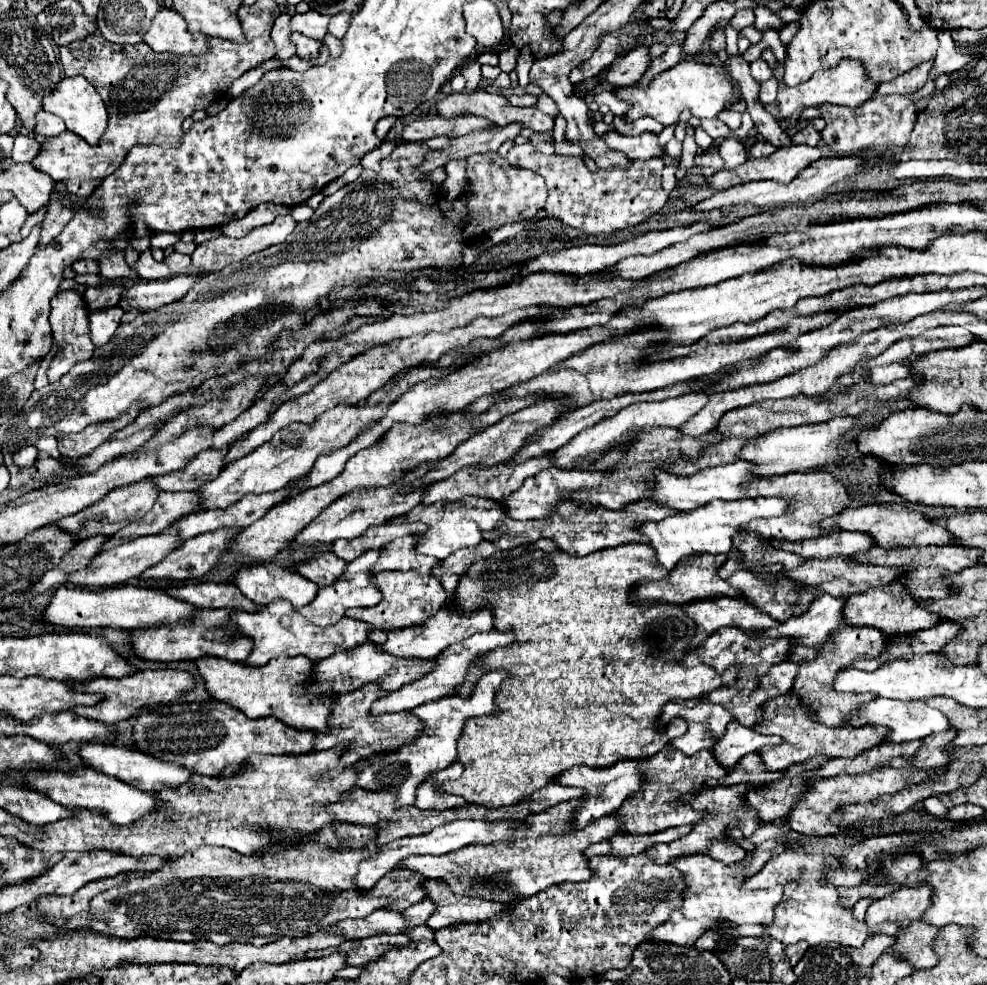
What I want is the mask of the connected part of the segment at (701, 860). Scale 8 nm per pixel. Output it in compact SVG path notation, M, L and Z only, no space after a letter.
M694 853L694 855L682 855L670 859L670 863L684 875L684 891L682 891L682 905L672 911L666 923L658 925L652 931L652 939L674 943L674 945L694 945L694 941L704 933L714 929L718 923L760 923L766 925L772 921L774 907L782 899L782 887L772 889L758 889L750 891L740 887L740 881L744 877L736 877L740 871L738 867L724 865L720 861L714 861L706 853Z

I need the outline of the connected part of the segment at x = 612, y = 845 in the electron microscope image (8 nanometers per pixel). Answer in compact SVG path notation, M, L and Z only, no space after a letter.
M672 827L668 831L658 833L646 833L646 835L630 835L630 833L618 833L606 841L594 843L588 849L584 849L584 855L596 857L596 855L612 855L612 857L628 857L628 855L640 855L646 853L656 843L670 843L676 841L680 835L688 835L692 827Z

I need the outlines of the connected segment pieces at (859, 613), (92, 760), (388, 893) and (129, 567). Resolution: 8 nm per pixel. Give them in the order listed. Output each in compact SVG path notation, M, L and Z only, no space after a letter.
M890 583L884 587L872 587L872 589L858 593L858 595L850 595L846 599L846 605L844 605L846 625L850 625L850 627L874 627L884 637L892 637L892 635L900 635L900 633L914 633L920 629L928 629L928 627L938 623L936 615L922 611L922 607L918 607L916 599L910 597L910 593L906 591L906 587L902 583Z
M94 741L84 743L80 747L80 757L88 767L92 767L92 769L104 773L104 775L112 775L112 777L116 777L116 779L120 779L120 781L124 781L124 783L128 783L128 785L132 785L140 791L146 791L146 793L158 791L162 787L182 785L192 775L188 769L180 767L178 763L164 763L164 761L152 759L150 755L144 755L140 751L132 751L132 749L126 749L126 747L116 747L116 745L110 745L110 743L94 743Z
M392 871L390 875L384 875L370 891L368 895L378 895L378 897L390 897L392 903L386 909L392 911L404 911L408 905L414 905L416 901L426 897L424 879L416 877L410 871Z
M164 529L162 533L158 535L148 535L148 537L140 537L140 539L134 539L132 543L122 543L120 547L114 547L110 551L104 551L100 553L92 567L84 569L84 571L78 571L78 573L72 573L68 583L72 585L90 585L90 587L112 587L112 585L122 585L126 583L128 579L134 579L138 577L144 569L152 567L154 563L160 563L170 551L176 551L178 547L182 545L182 539L178 535L176 529Z

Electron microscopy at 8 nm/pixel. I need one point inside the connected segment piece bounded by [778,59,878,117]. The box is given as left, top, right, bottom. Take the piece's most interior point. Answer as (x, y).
(847, 84)

